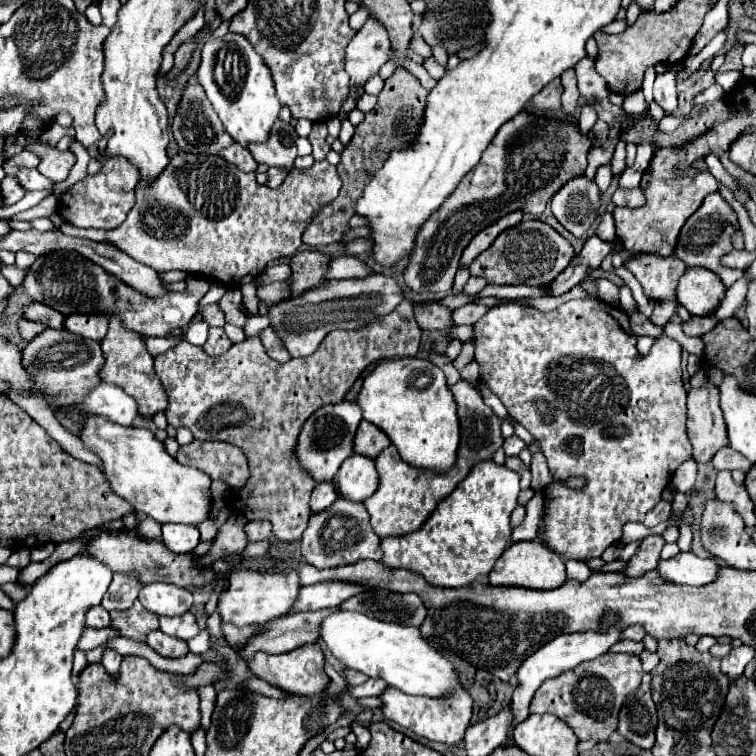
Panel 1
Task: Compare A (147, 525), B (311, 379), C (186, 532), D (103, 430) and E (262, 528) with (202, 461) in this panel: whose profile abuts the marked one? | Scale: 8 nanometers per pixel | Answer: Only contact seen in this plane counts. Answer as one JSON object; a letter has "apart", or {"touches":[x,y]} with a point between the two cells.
{"A":"apart","B":{"touches":[235,446]},"C":"apart","D":{"touches":[193,466]},"E":"apart"}

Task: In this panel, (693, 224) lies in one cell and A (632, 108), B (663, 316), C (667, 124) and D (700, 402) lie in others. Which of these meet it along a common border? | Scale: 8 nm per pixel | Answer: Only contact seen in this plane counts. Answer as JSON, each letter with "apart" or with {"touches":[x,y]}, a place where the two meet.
{"A":"apart","B":"apart","C":"apart","D":"apart"}

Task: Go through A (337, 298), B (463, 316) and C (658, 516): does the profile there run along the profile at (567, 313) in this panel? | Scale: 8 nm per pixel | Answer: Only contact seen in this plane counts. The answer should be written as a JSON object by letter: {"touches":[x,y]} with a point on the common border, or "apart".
{"A":"apart","B":{"touches":[482,316]},"C":{"touches":[649,511]}}

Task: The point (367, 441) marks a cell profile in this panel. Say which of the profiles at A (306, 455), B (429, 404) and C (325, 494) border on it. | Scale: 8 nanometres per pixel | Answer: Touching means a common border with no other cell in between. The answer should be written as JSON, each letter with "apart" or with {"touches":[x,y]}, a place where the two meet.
{"A":{"touches":[354,436]},"B":{"touches":[379,428]},"C":"apart"}

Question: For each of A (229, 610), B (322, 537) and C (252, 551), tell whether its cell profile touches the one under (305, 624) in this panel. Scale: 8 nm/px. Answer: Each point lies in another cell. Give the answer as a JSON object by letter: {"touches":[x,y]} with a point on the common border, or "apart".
{"A":{"touches":[278,616]},"B":"apart","C":"apart"}

